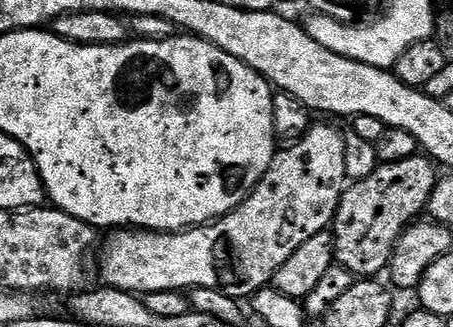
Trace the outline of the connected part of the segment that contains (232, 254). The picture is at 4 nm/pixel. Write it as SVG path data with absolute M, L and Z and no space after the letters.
M318 122L309 128L308 133L295 143L282 146L274 154L271 165L267 169L267 173L263 173L263 177L255 185L255 189L246 197L238 207L231 213L227 213L221 219L215 219L212 223L204 223L202 227L188 227L185 231L146 231L144 229L117 229L112 232L113 235L100 248L101 251L101 275L104 286L114 287L120 291L132 291L138 296L144 297L149 294L155 294L157 291L177 291L188 293L195 287L203 289L217 288L218 291L227 293L231 297L245 301L261 290L262 287L270 286L273 282L273 275L279 269L279 265L283 265L283 261L287 261L287 257L291 257L291 253L295 253L295 249L299 249L299 245L303 245L303 241L307 241L307 237L315 237L315 233L326 230L332 224L335 213L339 209L339 201L341 195L345 192L347 186L347 176L345 173L345 136L339 130L328 127L327 124Z

